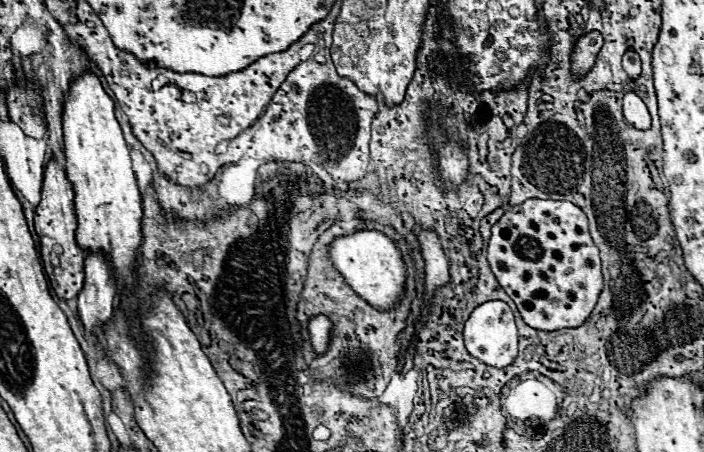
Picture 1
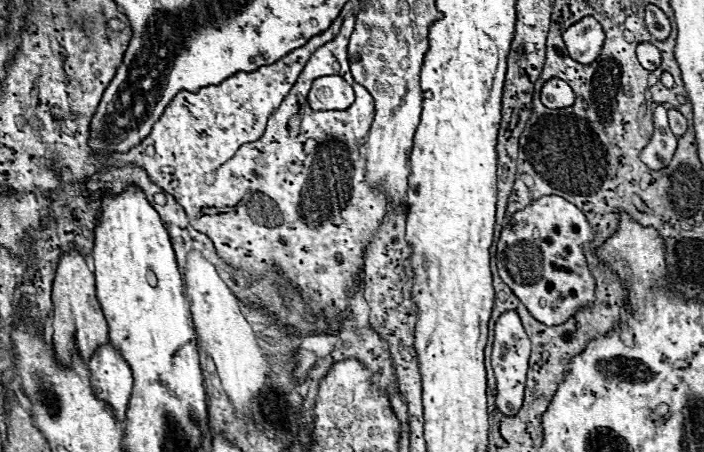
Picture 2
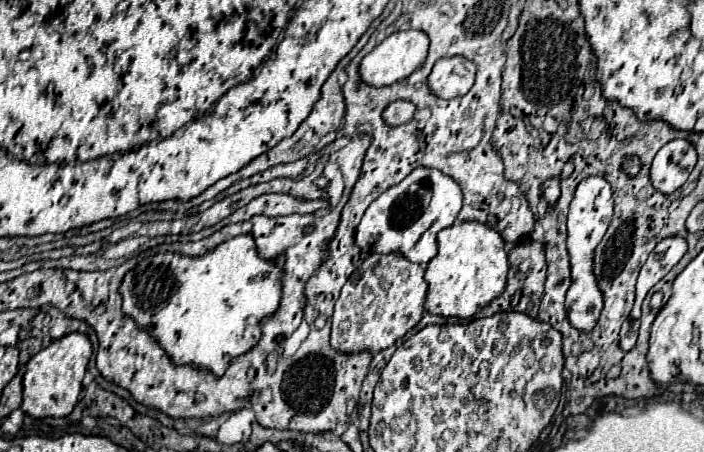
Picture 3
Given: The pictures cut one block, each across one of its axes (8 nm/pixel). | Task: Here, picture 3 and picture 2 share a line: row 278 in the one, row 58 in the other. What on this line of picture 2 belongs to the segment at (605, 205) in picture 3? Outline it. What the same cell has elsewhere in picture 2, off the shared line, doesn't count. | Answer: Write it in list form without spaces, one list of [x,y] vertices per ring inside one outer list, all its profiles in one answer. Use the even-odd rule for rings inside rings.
[[[586,16],[566,28],[562,36],[570,58],[580,64],[592,64],[604,46],[604,30],[592,16]]]

